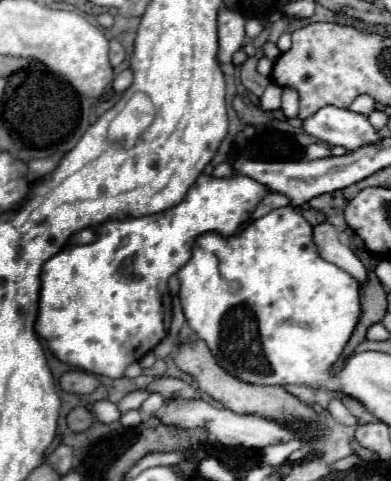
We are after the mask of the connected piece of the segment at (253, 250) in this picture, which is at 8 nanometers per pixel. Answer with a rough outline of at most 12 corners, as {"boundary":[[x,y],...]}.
{"boundary":[[276,208],[204,232],[188,326],[254,384],[330,390],[358,282]]}

